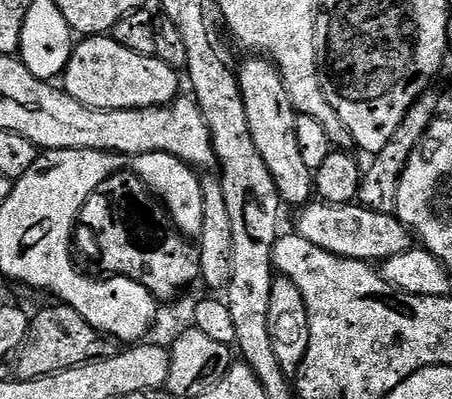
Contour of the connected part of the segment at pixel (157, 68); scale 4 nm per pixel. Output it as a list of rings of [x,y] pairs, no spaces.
[[[110,35],[89,36],[72,47],[61,87],[77,102],[90,108],[129,110],[130,108],[161,108],[180,95],[181,76],[176,69],[165,66],[156,56],[133,54]]]

